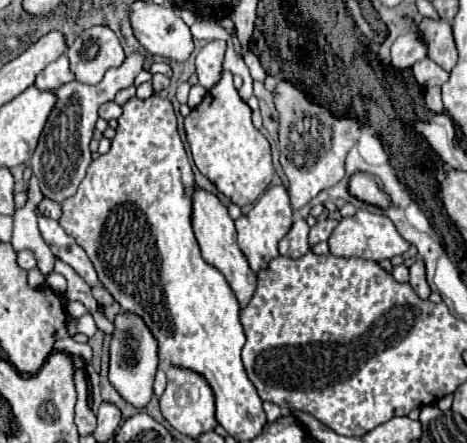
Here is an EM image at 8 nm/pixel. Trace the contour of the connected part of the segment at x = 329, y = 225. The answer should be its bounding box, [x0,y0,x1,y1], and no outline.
[310,217,338,245]

